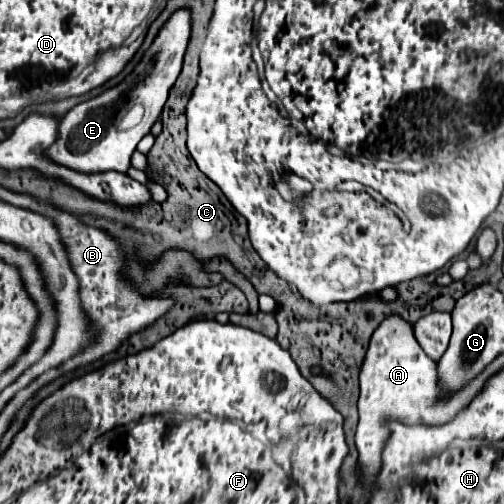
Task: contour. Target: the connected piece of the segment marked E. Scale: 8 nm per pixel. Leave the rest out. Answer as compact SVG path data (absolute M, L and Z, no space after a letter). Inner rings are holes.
M177 10L169 20L167 24L161 28L159 36L153 40L151 48L145 52L143 60L137 64L137 68L121 82L117 84L115 88L109 88L105 90L101 96L97 98L91 98L87 102L81 102L77 104L73 110L67 112L67 116L61 118L61 124L57 128L57 140L45 150L45 156L55 162L55 164L61 164L61 166L67 166L67 168L73 168L75 172L107 172L107 170L115 170L115 172L127 172L129 166L131 166L131 154L135 152L139 140L151 132L151 126L157 122L163 106L165 106L165 100L169 96L169 90L171 86L175 84L179 72L181 72L181 60L183 60L183 54L185 54L185 48L187 48L187 42L189 42L189 28L191 28L191 16L189 16L189 10ZM135 106L143 106L143 118L139 124L131 126L129 130L119 130L119 124L123 122L125 114Z

